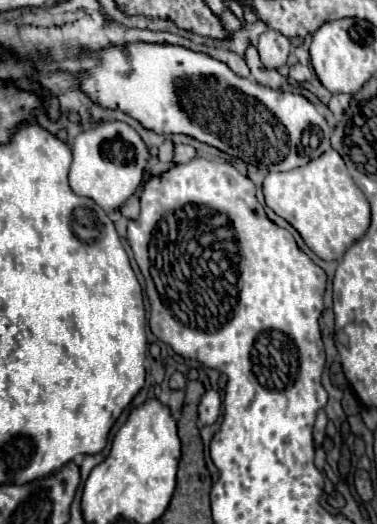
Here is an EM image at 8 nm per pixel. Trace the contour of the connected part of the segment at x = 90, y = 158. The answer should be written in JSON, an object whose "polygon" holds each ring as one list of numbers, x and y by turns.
{"polygon":[[103,122,91,130,77,134,73,142,73,162,69,170,69,186,75,194,95,200,105,212,119,210,143,182,149,164,149,150,141,136,125,122]]}

